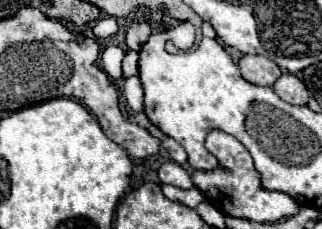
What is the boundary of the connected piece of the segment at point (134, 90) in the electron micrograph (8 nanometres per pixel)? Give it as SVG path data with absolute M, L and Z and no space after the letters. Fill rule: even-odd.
M129 77L123 87L123 95L133 111L143 111L143 87L137 77Z

